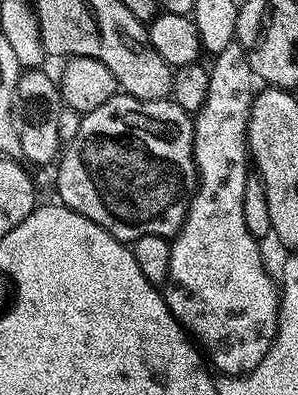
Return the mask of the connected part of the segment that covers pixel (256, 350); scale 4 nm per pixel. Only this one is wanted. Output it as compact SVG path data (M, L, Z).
M234 42L227 46L227 50L216 53L212 57L213 64L209 68L209 81L207 82L207 94L201 107L197 109L193 116L193 157L195 158L195 166L197 167L197 187L193 190L193 195L189 198L189 209L185 215L183 226L178 230L176 236L171 240L171 270L169 271L169 279L163 288L163 295L167 306L171 310L173 317L180 322L182 328L189 333L190 337L203 349L204 355L207 357L208 363L221 371L229 378L240 378L245 373L255 370L255 366L259 366L259 362L263 362L263 358L269 353L269 347L273 344L273 340L277 336L277 325L279 323L279 288L269 277L269 272L265 269L265 260L261 257L261 248L258 237L253 236L247 230L247 226L243 222L243 190L245 185L251 180L251 161L247 155L247 145L245 135L247 134L247 122L249 121L249 111L251 110L251 102L255 95L255 77L251 70L251 62L246 48L240 42Z

